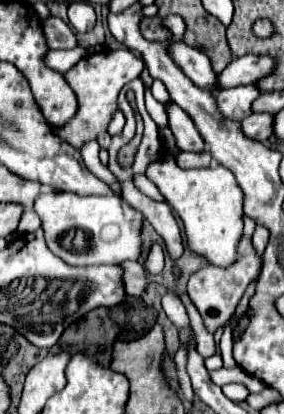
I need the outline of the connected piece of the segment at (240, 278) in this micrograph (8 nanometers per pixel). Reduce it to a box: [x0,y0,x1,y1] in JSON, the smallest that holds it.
[188,252,260,334]

